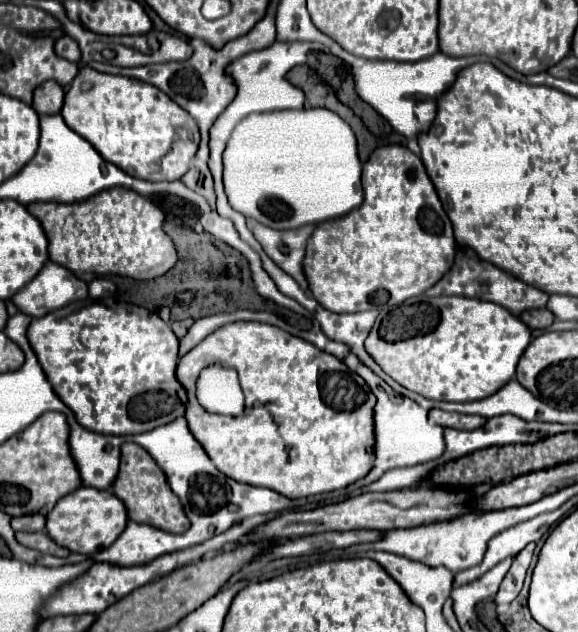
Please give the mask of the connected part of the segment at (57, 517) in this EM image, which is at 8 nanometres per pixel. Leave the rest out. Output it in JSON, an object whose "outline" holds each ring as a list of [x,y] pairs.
{"outline":[[[82,486],[74,490],[48,512],[46,516],[46,532],[58,544],[78,554],[96,554],[100,548],[108,548],[126,528],[128,516],[124,504],[110,490],[96,490]]]}

